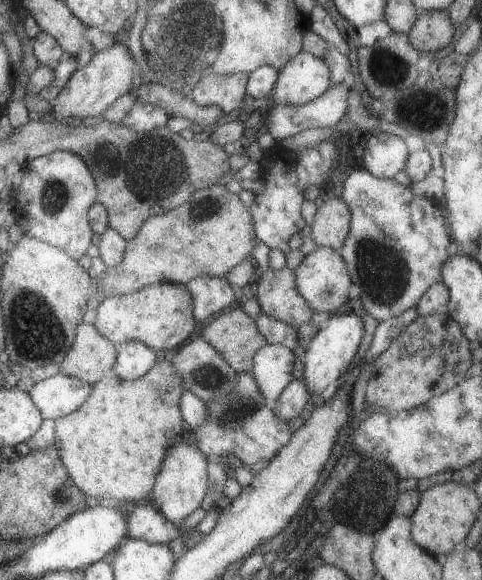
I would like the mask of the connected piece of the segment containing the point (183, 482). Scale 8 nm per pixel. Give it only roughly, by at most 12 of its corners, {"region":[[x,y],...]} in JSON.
{"region":[[190,435],[160,466],[147,502],[174,526],[201,507],[208,462]]}

